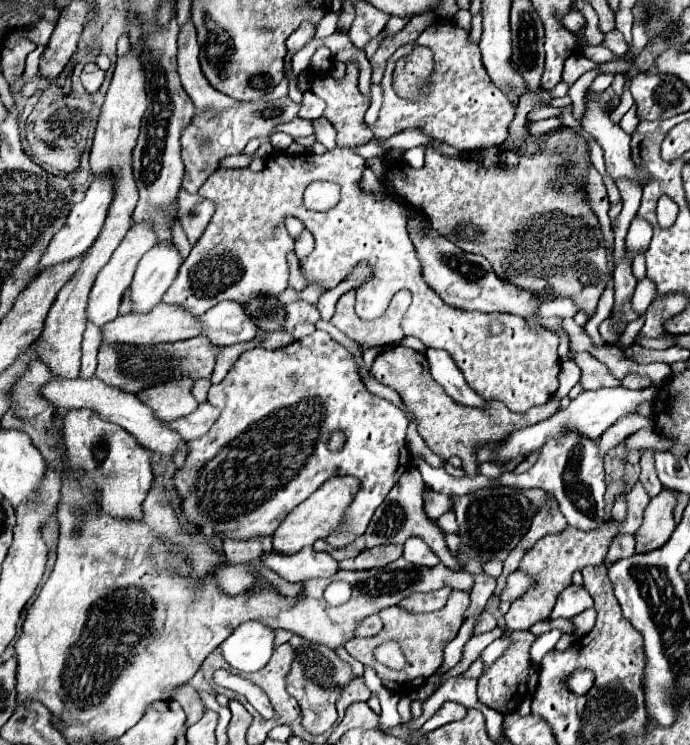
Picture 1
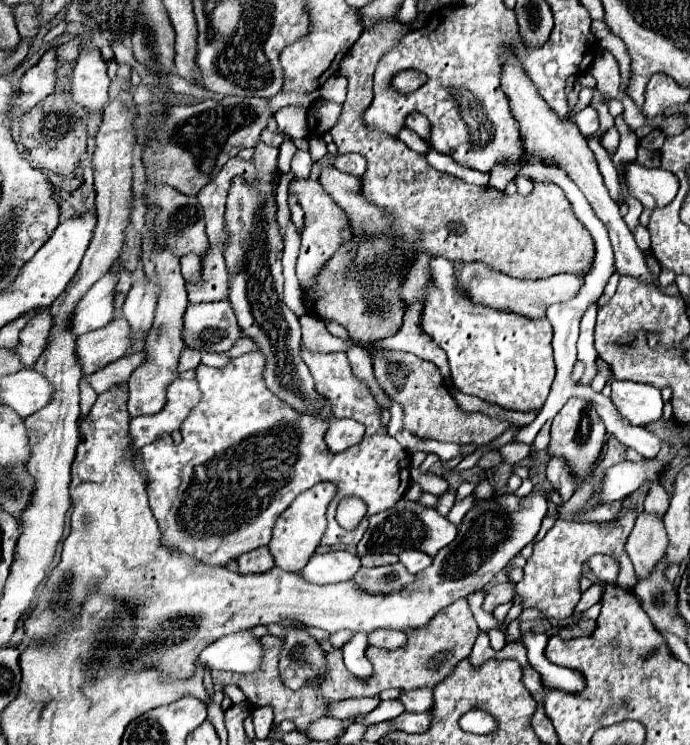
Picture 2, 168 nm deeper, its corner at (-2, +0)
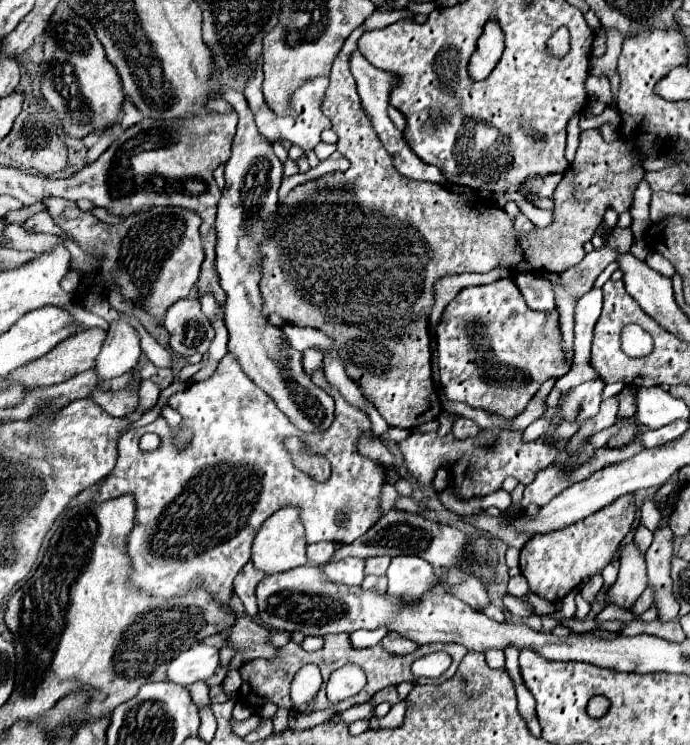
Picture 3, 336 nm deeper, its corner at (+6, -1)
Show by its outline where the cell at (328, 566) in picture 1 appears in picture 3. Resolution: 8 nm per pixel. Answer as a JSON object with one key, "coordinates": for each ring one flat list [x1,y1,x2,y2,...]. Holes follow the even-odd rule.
{"coordinates":[[344,558,340,562,324,564,320,568,328,574,328,580,340,582,340,584,346,584,346,586,360,586,364,576,366,576,362,558]]}

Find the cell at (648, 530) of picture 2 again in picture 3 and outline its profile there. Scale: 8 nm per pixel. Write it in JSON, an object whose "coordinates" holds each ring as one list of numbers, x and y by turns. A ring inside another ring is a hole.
{"coordinates":[[628,544,622,548,620,562,622,564,620,564,618,580,608,588,608,598,610,598,610,604,630,610,638,600,638,596,648,586,644,556,636,550,636,546]]}

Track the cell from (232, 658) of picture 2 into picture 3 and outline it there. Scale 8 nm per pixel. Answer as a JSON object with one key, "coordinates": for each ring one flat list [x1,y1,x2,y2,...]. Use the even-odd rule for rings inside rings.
{"coordinates":[[194,644,186,652,178,654,166,670,168,682,178,686,190,686,194,682,206,680,214,674,214,668,220,664,218,648,208,644]]}

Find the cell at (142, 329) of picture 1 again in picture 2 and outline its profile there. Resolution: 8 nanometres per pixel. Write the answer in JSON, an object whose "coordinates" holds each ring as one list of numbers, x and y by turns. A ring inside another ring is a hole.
{"coordinates":[[114,319,104,329,80,335,76,341,76,355,84,373,94,373,104,365,124,357,132,349,134,337,128,321]]}

